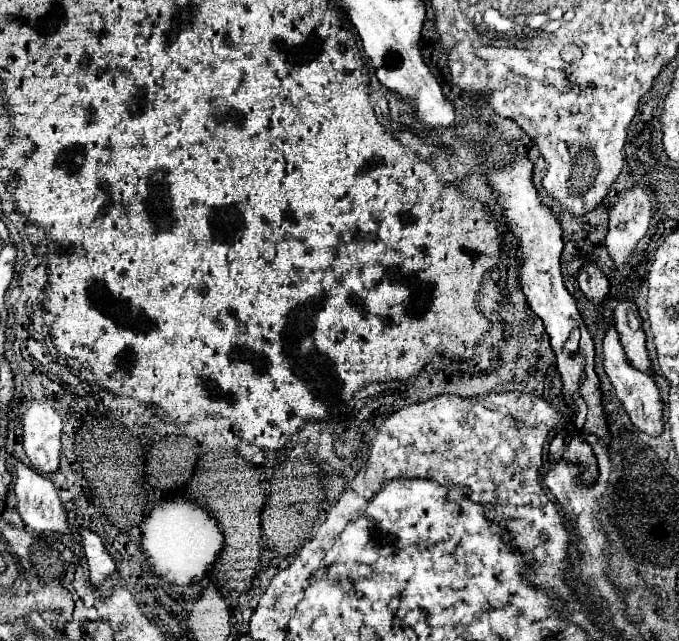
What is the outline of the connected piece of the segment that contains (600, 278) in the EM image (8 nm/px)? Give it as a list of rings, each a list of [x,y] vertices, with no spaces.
[[[588,262],[580,270],[578,284],[580,284],[580,290],[586,294],[586,298],[592,300],[594,304],[602,304],[604,298],[608,296],[608,292],[610,292],[608,278],[600,272],[600,268],[594,262]]]

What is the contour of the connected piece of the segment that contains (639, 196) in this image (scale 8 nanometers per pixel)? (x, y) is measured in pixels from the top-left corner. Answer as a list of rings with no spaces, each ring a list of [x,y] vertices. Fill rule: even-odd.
[[[630,188],[618,194],[618,202],[610,210],[610,230],[606,248],[616,266],[626,266],[638,242],[644,238],[652,218],[650,192]]]

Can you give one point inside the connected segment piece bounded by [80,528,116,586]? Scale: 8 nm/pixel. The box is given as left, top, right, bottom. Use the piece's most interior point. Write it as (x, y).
(101, 565)

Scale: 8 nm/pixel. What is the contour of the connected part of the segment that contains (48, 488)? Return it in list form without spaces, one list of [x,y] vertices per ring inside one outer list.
[[[16,462],[14,494],[18,498],[18,512],[26,526],[36,532],[72,534],[68,514],[52,486],[52,482],[40,476],[34,468]]]

